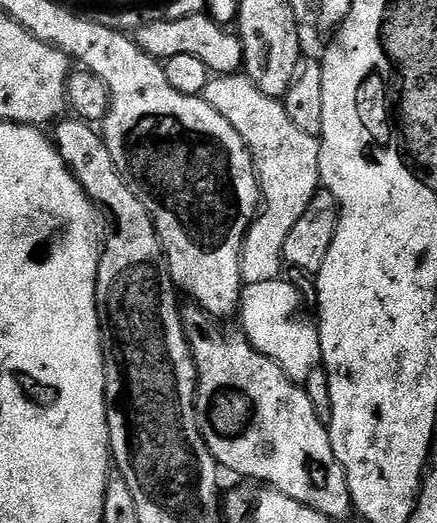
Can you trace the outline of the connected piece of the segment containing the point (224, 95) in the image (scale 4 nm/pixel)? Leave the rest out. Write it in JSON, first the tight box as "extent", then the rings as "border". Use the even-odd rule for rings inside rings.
{"extent":[203,79,321,285],"border":[[[237,79],[210,80],[203,96],[208,105],[215,107],[215,111],[219,111],[219,115],[223,115],[223,119],[227,119],[227,123],[231,123],[235,131],[239,131],[239,135],[245,140],[245,146],[249,149],[249,154],[253,156],[254,165],[257,166],[257,180],[261,183],[263,204],[257,216],[253,218],[249,232],[245,234],[245,242],[241,248],[241,280],[245,285],[267,283],[282,276],[283,243],[287,243],[287,235],[291,235],[291,227],[299,223],[303,211],[307,211],[307,203],[311,203],[311,199],[319,192],[321,142],[311,135],[303,135],[303,131],[299,131],[299,127],[295,127],[295,123],[287,119],[285,106],[278,98],[263,95],[263,91],[259,91],[259,87],[252,85],[248,79],[233,80]]]}

